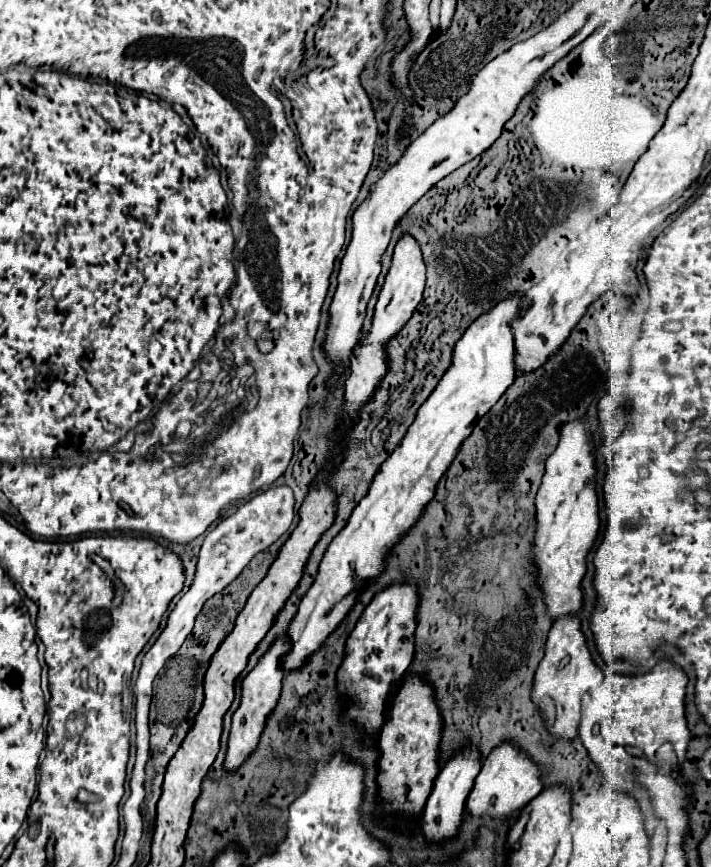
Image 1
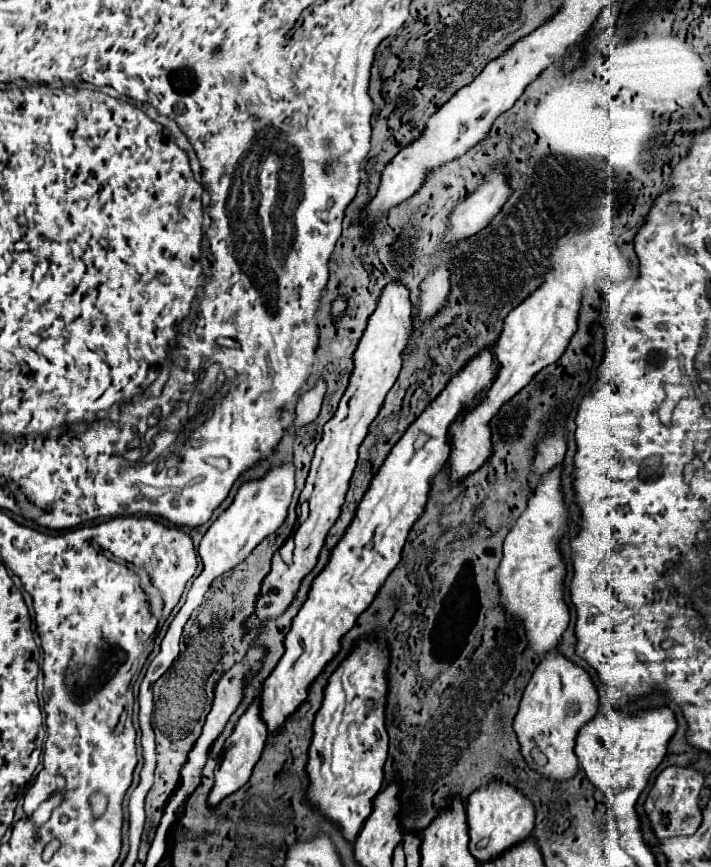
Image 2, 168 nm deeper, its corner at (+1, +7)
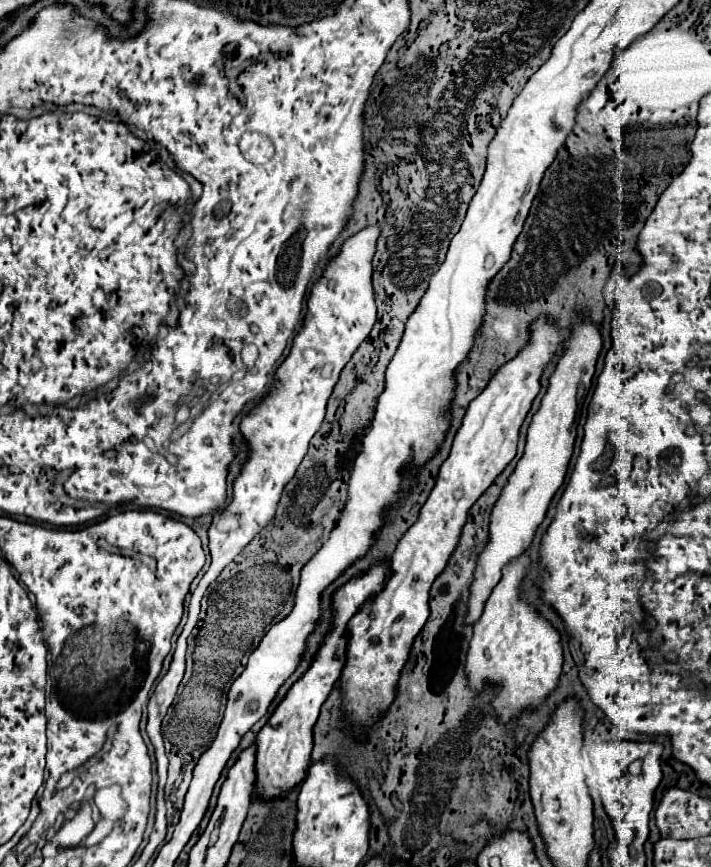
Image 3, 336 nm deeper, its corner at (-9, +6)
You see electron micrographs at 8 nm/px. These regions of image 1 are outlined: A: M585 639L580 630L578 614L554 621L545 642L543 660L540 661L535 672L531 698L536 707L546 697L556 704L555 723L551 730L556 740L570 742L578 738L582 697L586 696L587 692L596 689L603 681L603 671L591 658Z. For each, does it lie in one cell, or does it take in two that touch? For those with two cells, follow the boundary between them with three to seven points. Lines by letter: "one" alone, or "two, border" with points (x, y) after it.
A: one

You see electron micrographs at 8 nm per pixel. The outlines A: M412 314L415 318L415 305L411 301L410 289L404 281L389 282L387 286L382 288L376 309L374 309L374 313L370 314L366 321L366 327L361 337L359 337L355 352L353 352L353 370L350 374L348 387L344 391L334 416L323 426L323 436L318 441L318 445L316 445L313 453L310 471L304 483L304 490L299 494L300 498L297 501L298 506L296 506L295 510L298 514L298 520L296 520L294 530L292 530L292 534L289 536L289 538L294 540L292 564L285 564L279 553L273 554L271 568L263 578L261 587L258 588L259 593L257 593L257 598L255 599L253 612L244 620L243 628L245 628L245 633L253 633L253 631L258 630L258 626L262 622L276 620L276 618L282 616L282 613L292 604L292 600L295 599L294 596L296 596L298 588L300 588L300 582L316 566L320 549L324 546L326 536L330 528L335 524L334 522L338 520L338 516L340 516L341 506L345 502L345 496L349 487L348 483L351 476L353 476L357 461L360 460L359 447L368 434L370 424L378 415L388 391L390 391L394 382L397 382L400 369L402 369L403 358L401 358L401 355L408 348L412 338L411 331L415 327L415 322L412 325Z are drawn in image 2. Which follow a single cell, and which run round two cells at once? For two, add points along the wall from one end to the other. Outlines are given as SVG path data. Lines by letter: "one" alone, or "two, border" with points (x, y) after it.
A: one

